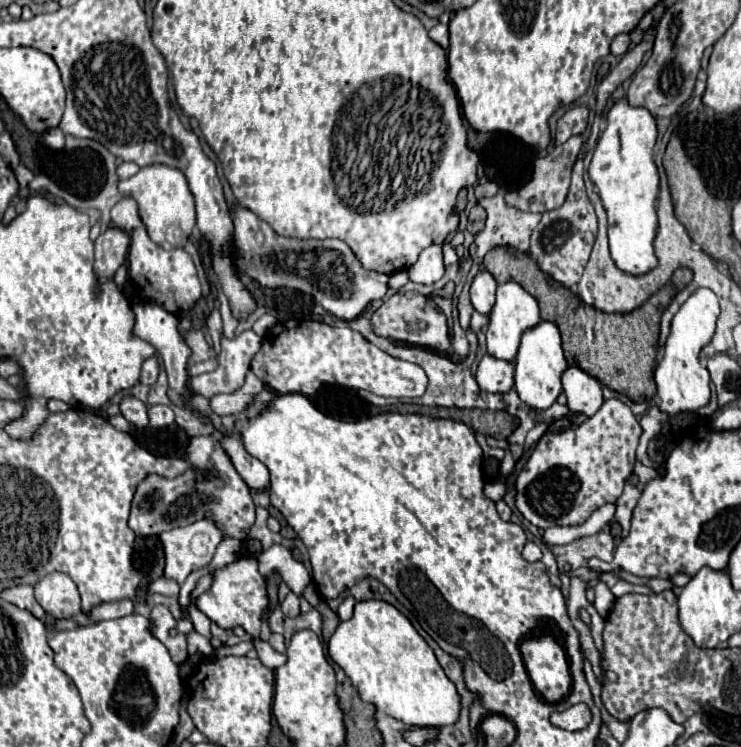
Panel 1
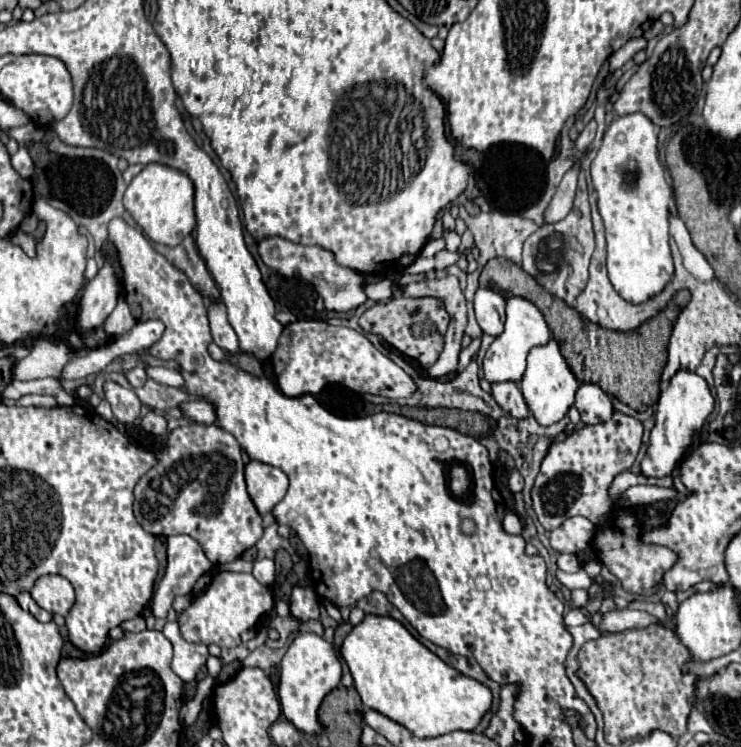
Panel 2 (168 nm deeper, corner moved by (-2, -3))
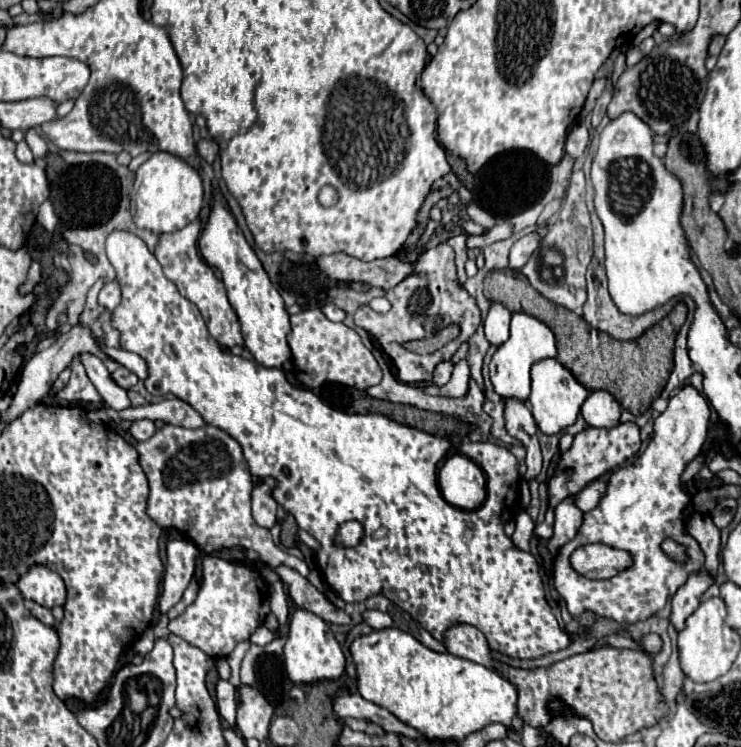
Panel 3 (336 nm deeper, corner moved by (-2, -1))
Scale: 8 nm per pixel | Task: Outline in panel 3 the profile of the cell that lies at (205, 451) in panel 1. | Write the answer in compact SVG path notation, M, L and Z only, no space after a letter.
M164 425L148 441L136 443L134 449L138 451L140 467L150 483L146 511L160 527L184 531L206 553L222 547L254 549L268 567L288 565L308 577L320 591L326 591L326 583L324 579L320 581L318 569L310 569L306 561L282 551L270 531L258 527L252 519L252 475L242 455L242 447L226 431L212 425L200 429Z

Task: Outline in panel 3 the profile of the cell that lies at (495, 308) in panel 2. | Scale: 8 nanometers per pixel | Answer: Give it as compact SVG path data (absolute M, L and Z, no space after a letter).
M492 303L490 311L488 311L488 317L484 321L484 331L486 331L486 339L494 347L500 347L504 341L508 341L510 319L512 319L512 313L504 305Z

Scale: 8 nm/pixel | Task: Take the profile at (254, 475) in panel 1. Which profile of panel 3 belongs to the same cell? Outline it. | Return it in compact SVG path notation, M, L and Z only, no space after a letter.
M268 477L266 481L260 479L260 485L254 487L254 491L252 491L252 515L254 515L254 521L260 527L266 527L266 529L272 529L274 523L276 523L278 503L272 497L272 487L274 487L274 481L270 481L270 477Z

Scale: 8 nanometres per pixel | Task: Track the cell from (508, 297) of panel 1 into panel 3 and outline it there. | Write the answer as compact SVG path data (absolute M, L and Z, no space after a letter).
M514 313L510 325L510 339L496 349L490 361L490 379L494 391L502 399L526 401L530 395L530 369L534 363L548 357L556 357L554 333L546 325L542 325L542 321L538 321L536 317L530 317L526 313Z

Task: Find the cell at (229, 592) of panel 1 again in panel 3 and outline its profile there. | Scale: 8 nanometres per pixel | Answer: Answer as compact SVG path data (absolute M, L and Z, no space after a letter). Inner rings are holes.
M206 555L202 561L202 585L198 589L196 601L186 607L186 611L172 619L168 629L170 633L182 637L192 647L202 649L208 657L228 657L232 649L248 639L256 627L262 625L262 611L264 617L270 613L268 601L268 587L262 583L260 575L246 565L230 563L226 559ZM256 581L258 581L258 603L256 603Z

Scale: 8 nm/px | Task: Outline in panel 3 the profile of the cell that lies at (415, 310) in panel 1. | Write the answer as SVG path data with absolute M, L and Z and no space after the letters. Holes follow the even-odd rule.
M440 243L434 249L424 251L414 263L414 273L408 275L404 281L400 281L396 287L386 291L386 299L392 303L392 309L388 313L376 313L368 305L360 307L354 313L354 323L362 329L366 329L382 347L382 351L392 359L396 367L396 377L402 383L422 383L422 381L432 381L434 367L442 361L448 361L456 349L468 341L476 327L480 325L480 309L476 301L468 295L468 291L458 283L456 275L456 263L454 263L454 251L450 245ZM458 323L460 325L460 335L452 339L448 345L442 349L430 353L430 355L418 355L410 353L402 347L402 341L408 339L424 339L440 331L442 327Z

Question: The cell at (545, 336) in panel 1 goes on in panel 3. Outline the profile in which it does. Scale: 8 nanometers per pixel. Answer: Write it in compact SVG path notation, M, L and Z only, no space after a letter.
M556 359L538 361L534 365L534 369L532 369L532 393L530 393L528 403L530 403L532 415L536 419L536 425L544 435L556 435L562 429L574 425L586 397L588 397L588 389L582 387L574 379L574 375L566 367L562 367Z

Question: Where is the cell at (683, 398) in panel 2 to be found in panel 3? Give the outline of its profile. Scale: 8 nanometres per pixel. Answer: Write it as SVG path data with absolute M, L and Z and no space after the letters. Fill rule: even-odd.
M686 385L668 401L668 409L654 421L654 437L646 451L634 463L610 473L606 481L606 493L598 507L584 513L584 521L576 537L560 547L554 561L554 587L566 601L570 615L576 617L584 611L592 611L594 615L612 619L616 623L644 621L664 609L668 597L686 583L688 575L702 569L704 553L698 541L686 535L684 527L684 515L692 497L680 483L680 477L686 463L690 463L704 447L708 437L708 419L708 401L692 385ZM666 537L674 537L674 541L690 549L690 561L686 565L678 565L662 553L660 543ZM594 541L628 551L634 559L634 565L604 581L592 581L578 575L570 567L570 553L580 545Z

